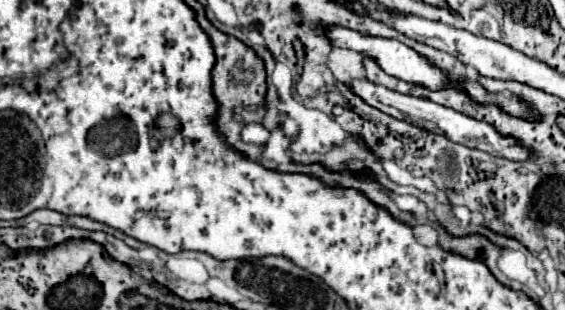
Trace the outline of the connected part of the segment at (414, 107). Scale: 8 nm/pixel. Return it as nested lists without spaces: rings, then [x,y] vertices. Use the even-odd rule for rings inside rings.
[[[354,79],[350,83],[346,83],[352,93],[356,93],[360,99],[364,99],[368,105],[396,117],[396,119],[402,119],[402,121],[408,121],[420,129],[426,129],[430,133],[438,133],[438,135],[444,135],[460,145],[466,145],[466,147],[474,147],[474,149],[480,149],[480,151],[486,151],[490,155],[496,155],[496,157],[506,157],[506,159],[512,159],[512,161],[524,161],[530,157],[530,151],[522,145],[518,145],[516,139],[512,137],[502,137],[492,125],[484,123],[484,121],[476,121],[464,113],[458,113],[454,109],[448,109],[448,107],[442,107],[438,103],[432,103],[428,99],[418,99],[418,97],[412,97],[412,95],[402,95],[402,93],[396,93],[396,91],[390,91],[386,89],[384,85],[376,85],[376,83],[370,83],[368,79]]]

